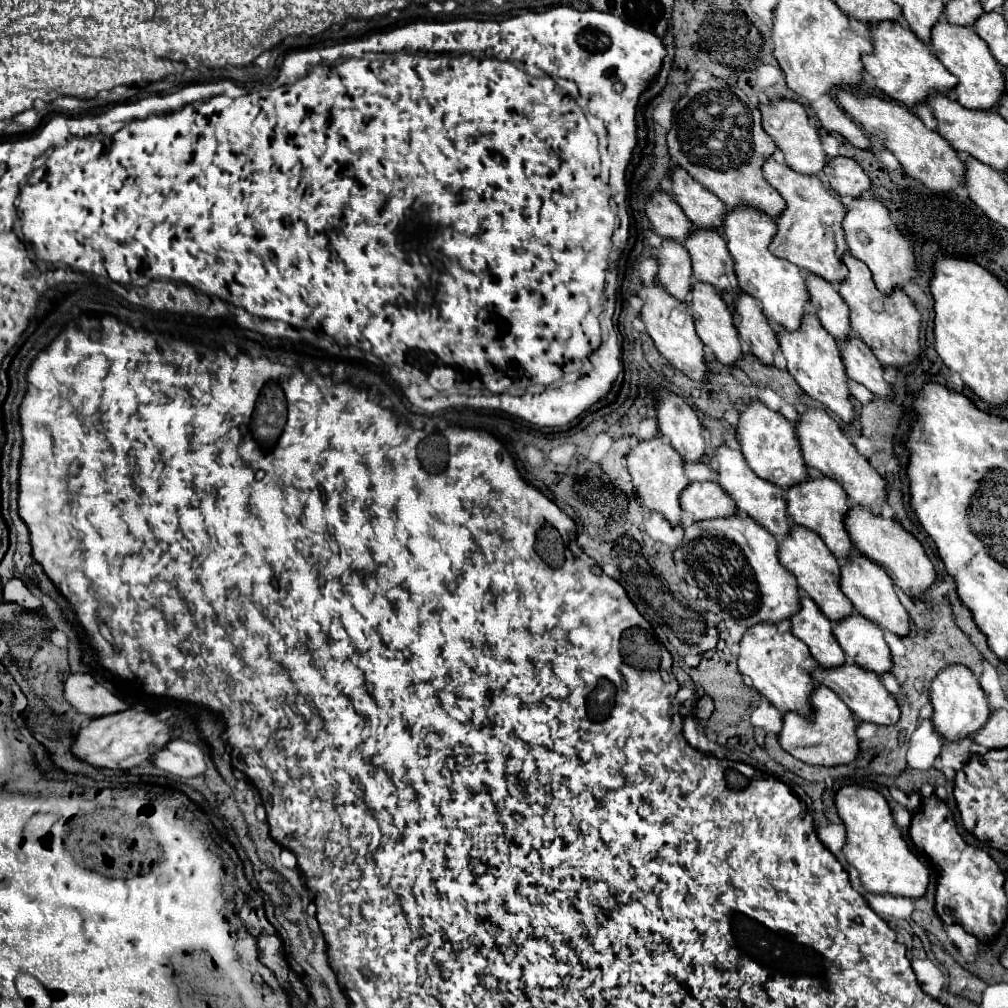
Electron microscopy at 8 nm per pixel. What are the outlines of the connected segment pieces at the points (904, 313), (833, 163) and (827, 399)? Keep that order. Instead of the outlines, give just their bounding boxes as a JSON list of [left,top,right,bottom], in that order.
[[839,254,921,368],[825,158,871,198],[779,314,855,424]]

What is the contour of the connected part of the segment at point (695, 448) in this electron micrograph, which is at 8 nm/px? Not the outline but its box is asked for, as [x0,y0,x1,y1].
[657,390,707,462]

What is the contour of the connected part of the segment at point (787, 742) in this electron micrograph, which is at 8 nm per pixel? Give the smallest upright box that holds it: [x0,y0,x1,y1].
[779,686,859,766]

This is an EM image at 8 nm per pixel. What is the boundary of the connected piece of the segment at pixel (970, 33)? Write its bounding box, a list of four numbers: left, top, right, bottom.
[931,22,1005,110]

